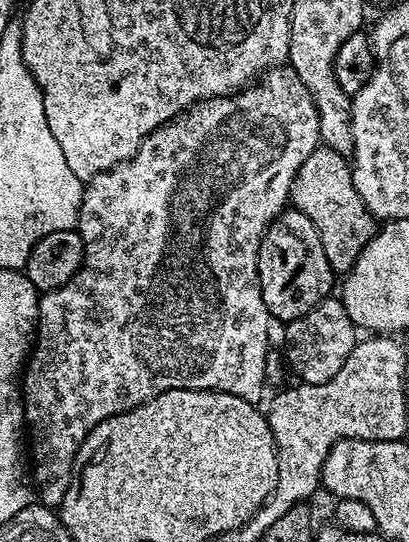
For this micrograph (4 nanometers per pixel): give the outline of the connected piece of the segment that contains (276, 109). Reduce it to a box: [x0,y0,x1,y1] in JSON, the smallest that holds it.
[22,66,320,510]

